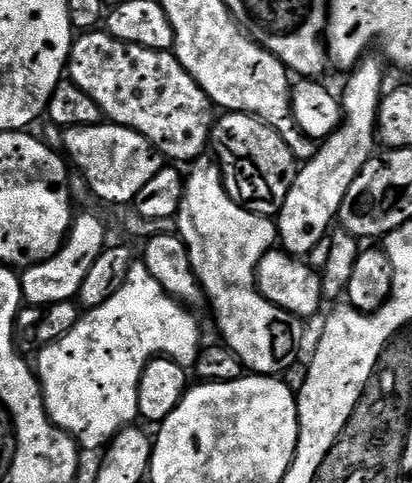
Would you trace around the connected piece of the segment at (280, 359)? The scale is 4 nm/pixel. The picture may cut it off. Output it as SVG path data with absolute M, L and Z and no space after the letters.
M217 166L198 167L191 175L185 176L186 188L182 204L176 216L177 234L188 249L192 261L194 276L202 284L202 290L208 303L214 306L214 319L218 322L221 342L240 357L247 372L255 375L281 376L298 359L298 347L294 344L294 335L304 327L298 316L272 305L258 291L258 266L264 257L279 242L278 224L269 215L257 215L242 207L227 193L222 184L222 173Z

